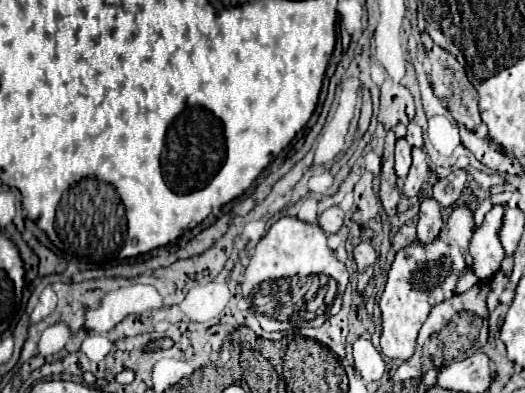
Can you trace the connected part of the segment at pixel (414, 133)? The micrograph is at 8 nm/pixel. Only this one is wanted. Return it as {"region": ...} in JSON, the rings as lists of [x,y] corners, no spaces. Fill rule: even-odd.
{"region":[[[412,121],[412,125],[408,125],[408,135],[406,135],[406,141],[412,145],[412,147],[418,147],[418,149],[424,149],[424,141],[422,141],[422,129]]]}

